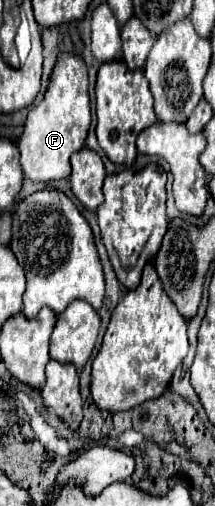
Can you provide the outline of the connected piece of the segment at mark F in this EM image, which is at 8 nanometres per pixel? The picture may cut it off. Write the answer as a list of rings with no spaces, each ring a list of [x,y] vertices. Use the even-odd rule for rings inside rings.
[[[60,54],[44,100],[28,112],[24,134],[18,142],[24,176],[32,182],[52,182],[70,176],[70,156],[84,146],[90,128],[90,98],[86,64],[76,54]]]

